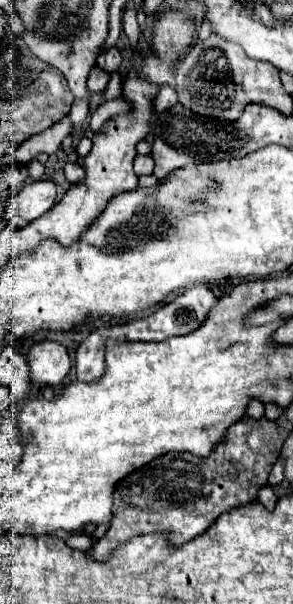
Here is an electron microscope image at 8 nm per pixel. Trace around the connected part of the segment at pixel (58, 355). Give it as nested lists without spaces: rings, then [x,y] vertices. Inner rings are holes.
[[[54,340],[34,342],[28,350],[28,364],[32,370],[32,382],[58,386],[70,372],[68,350]]]

